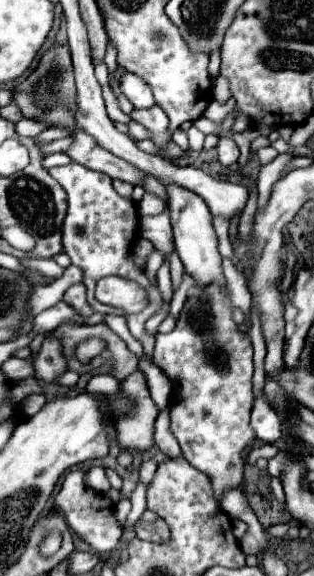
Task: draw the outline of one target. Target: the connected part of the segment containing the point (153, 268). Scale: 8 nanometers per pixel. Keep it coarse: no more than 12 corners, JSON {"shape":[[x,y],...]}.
{"shape":[[153,249],[145,271],[149,277],[157,275],[163,263],[163,253]]}

